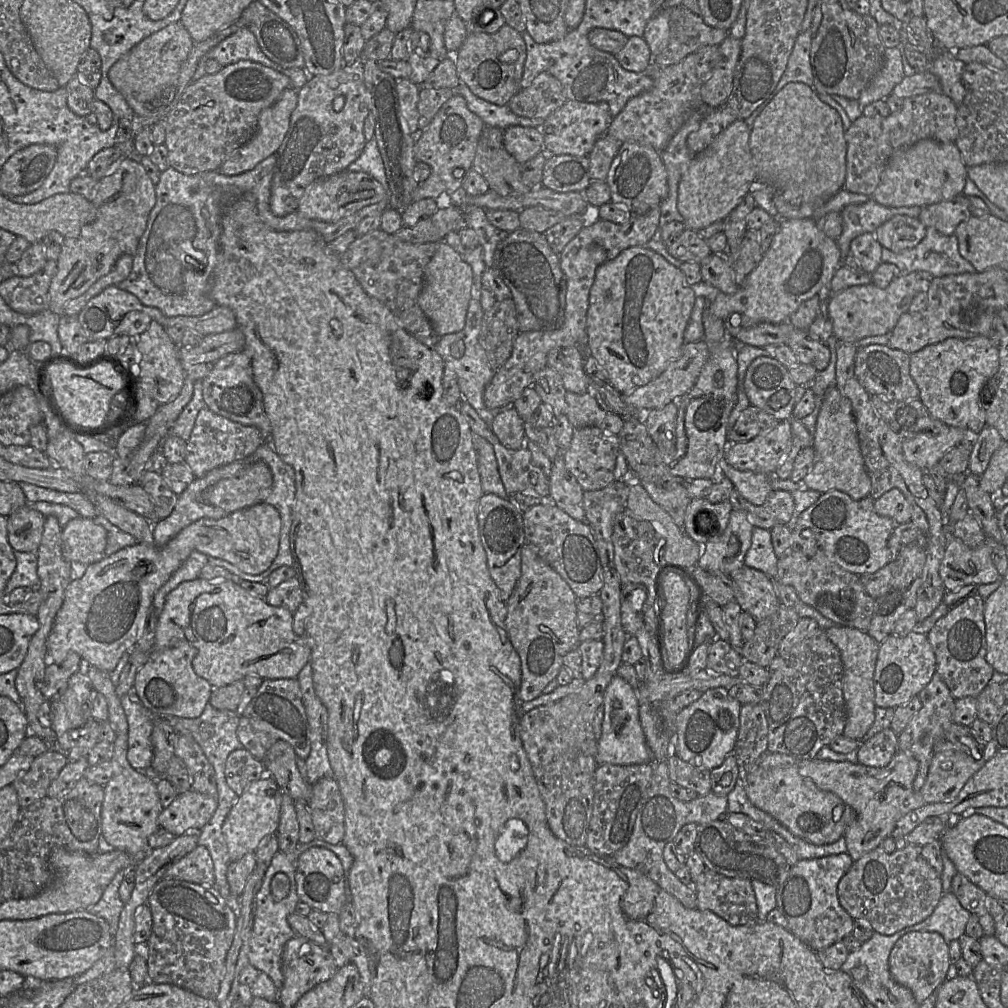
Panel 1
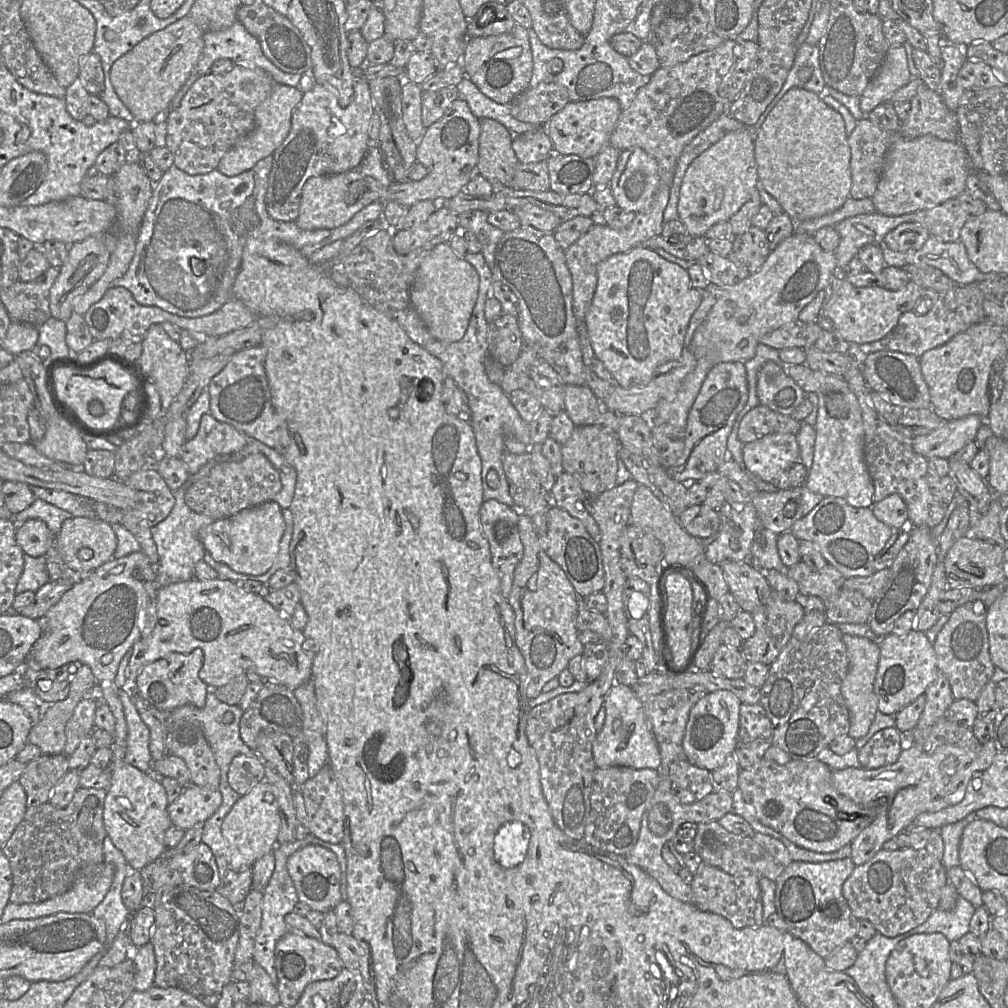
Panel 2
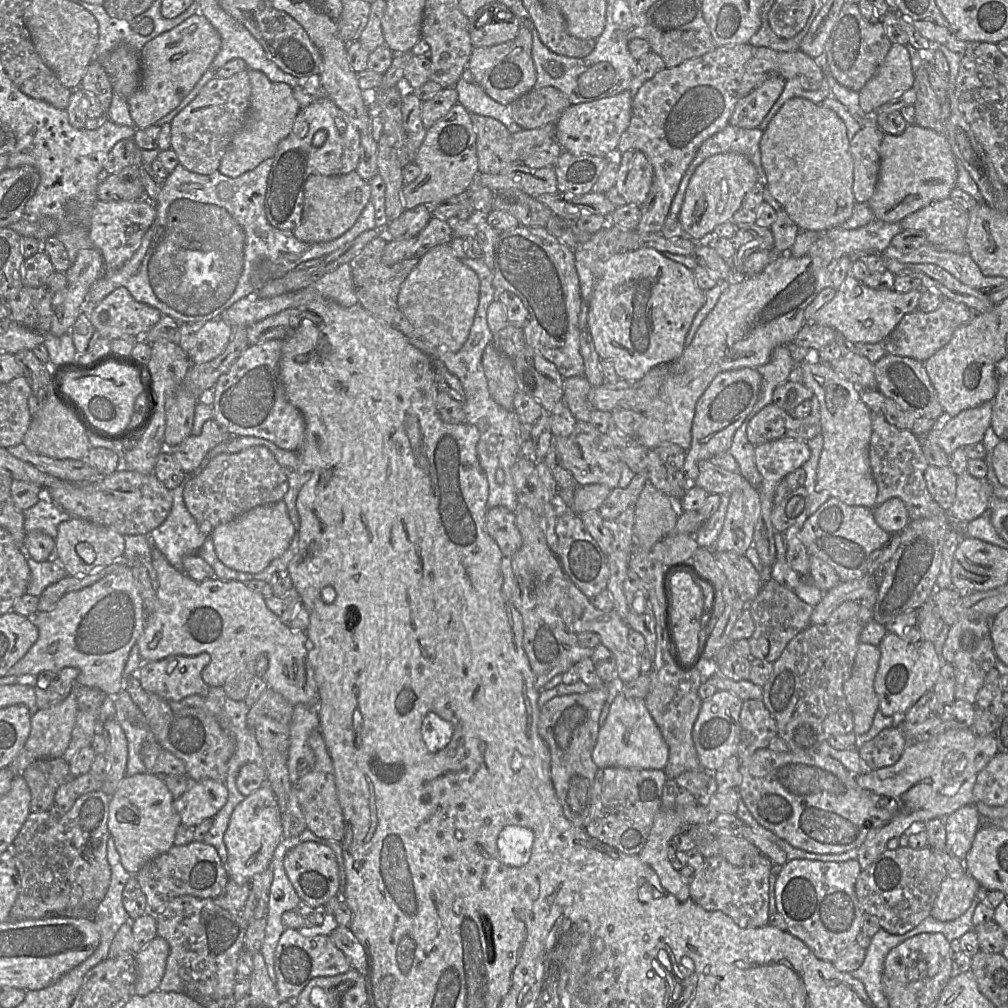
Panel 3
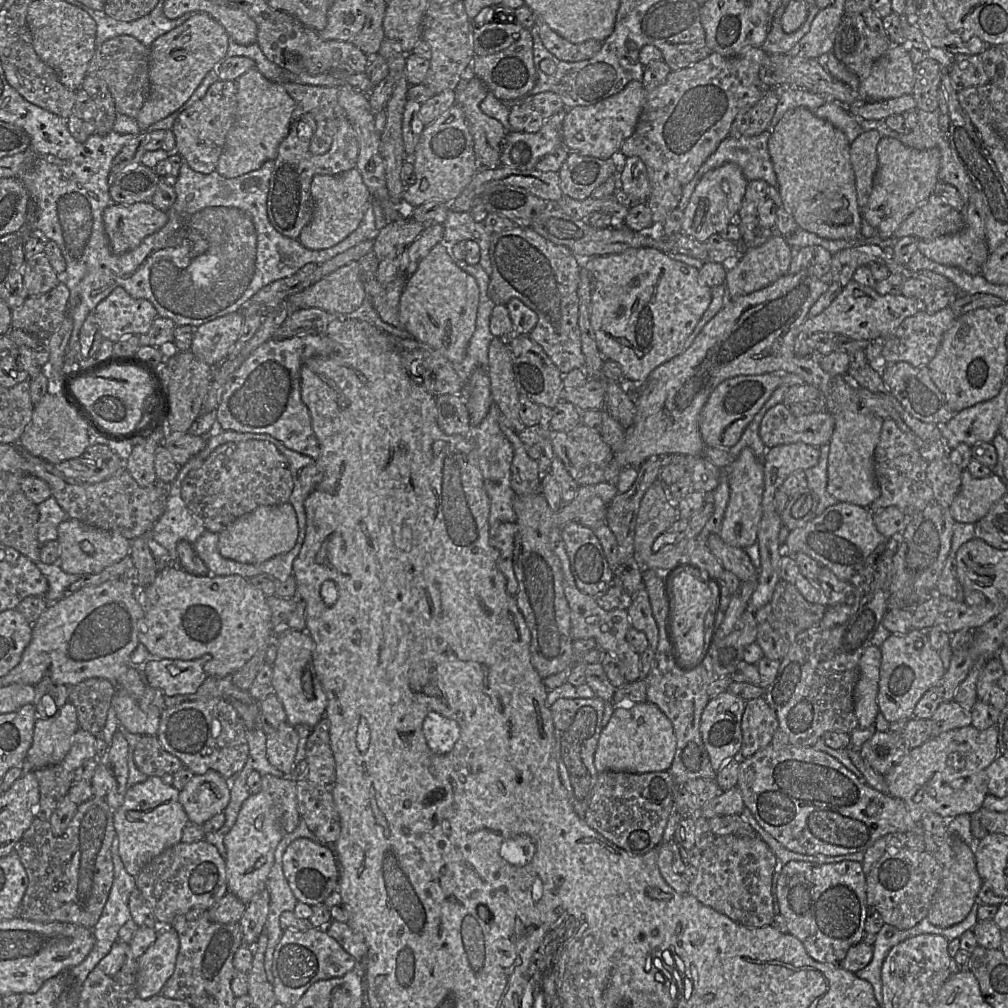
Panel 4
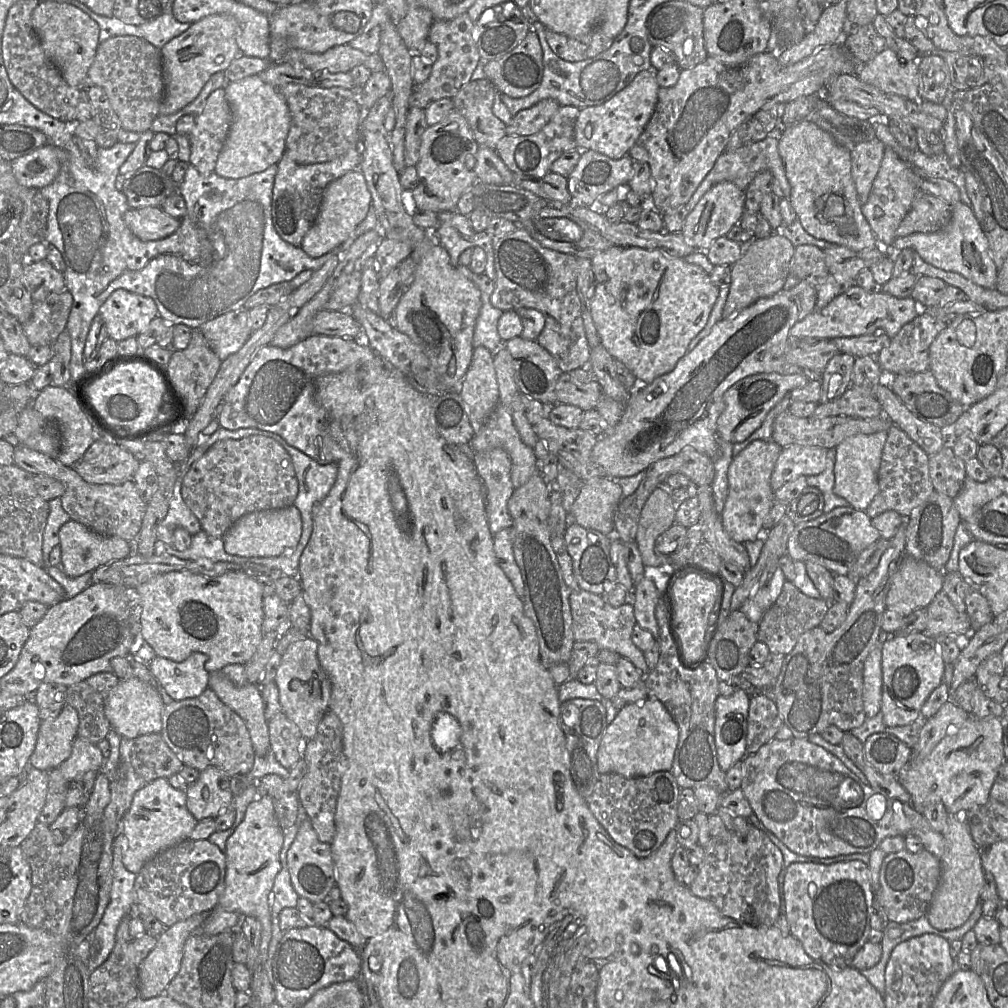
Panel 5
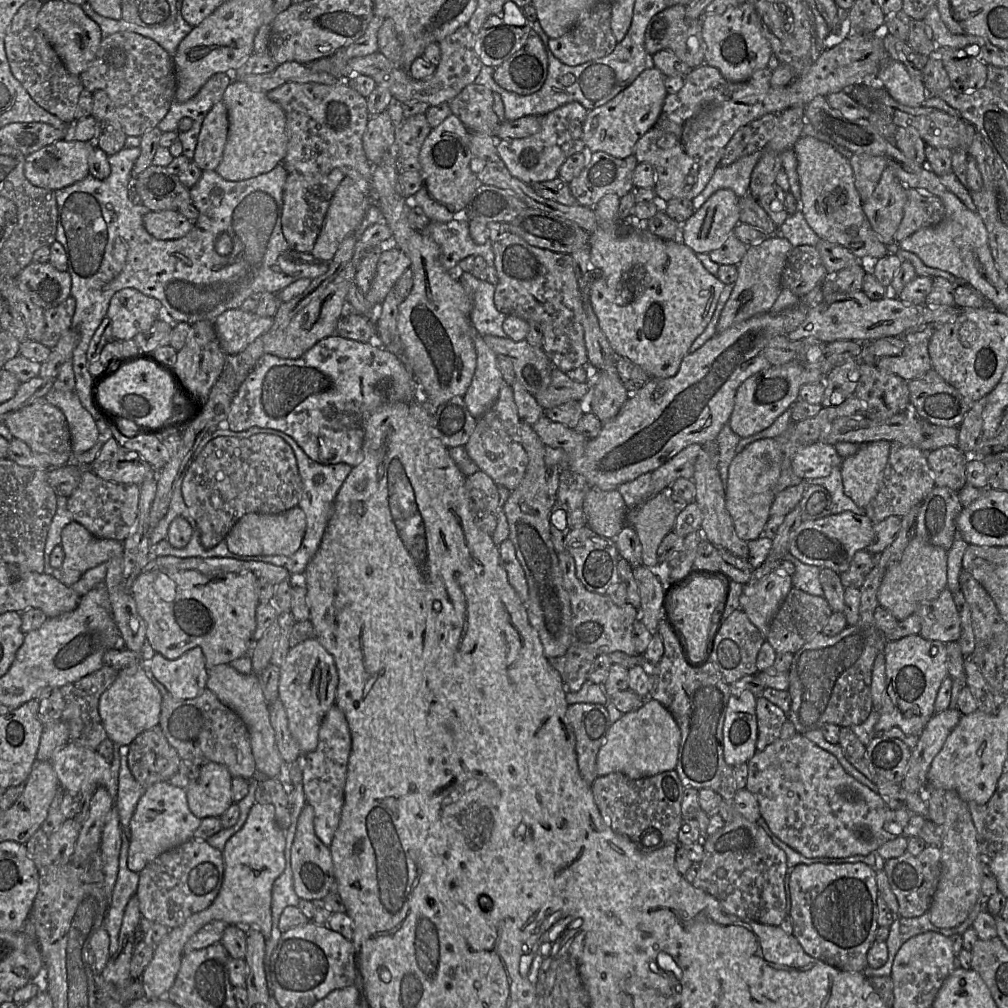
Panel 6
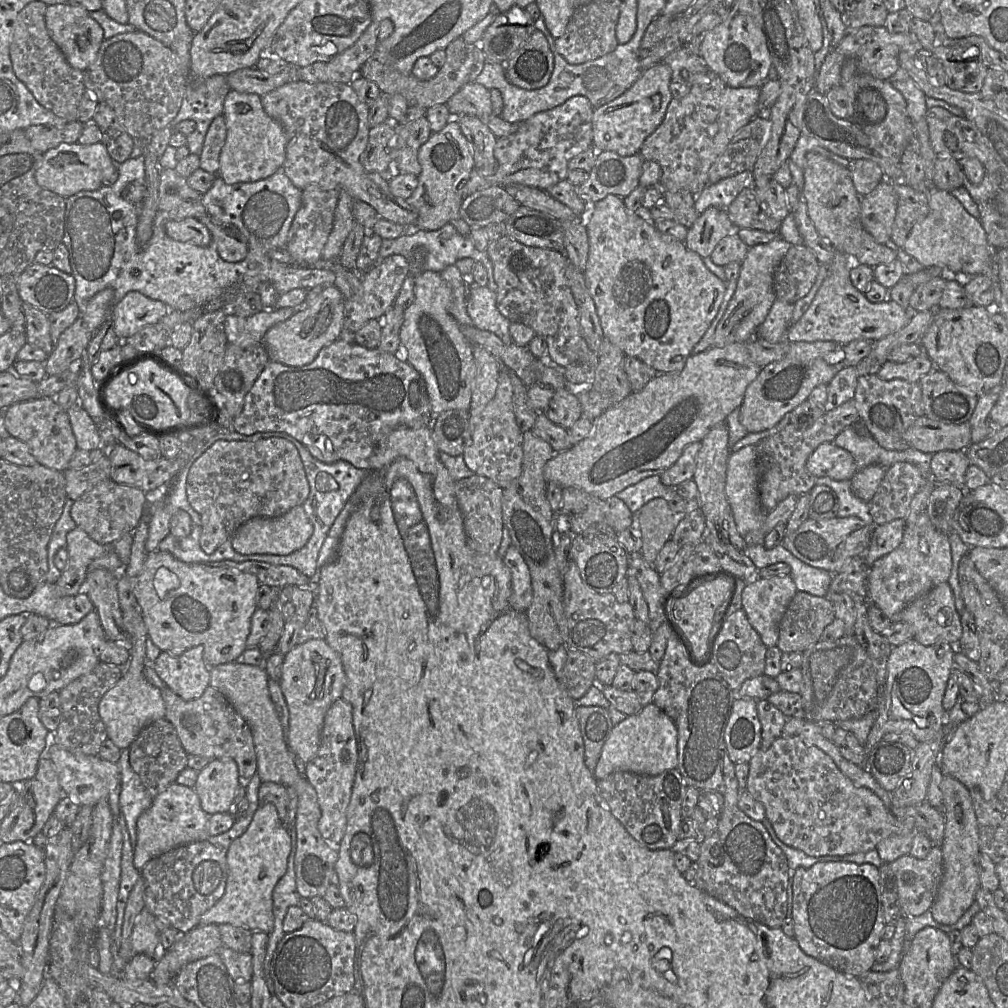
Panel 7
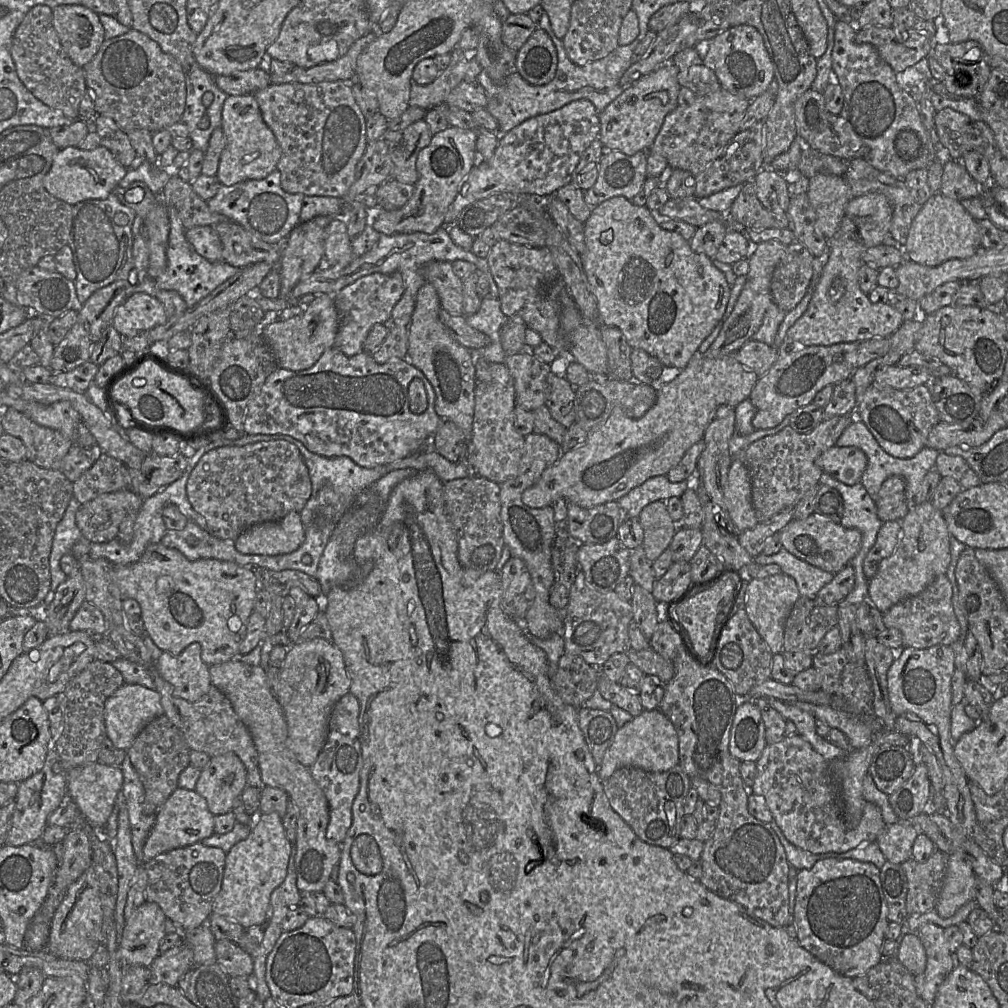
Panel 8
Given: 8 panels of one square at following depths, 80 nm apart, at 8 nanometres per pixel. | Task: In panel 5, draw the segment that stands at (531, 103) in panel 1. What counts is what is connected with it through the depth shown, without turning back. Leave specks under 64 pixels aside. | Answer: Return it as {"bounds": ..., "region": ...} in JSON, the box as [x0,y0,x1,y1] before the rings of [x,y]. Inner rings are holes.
{"bounds":[506,99,559,136],"region":[[[543,99],[530,108],[519,111],[506,125],[507,135],[528,136],[539,132],[559,109],[553,99]]]}

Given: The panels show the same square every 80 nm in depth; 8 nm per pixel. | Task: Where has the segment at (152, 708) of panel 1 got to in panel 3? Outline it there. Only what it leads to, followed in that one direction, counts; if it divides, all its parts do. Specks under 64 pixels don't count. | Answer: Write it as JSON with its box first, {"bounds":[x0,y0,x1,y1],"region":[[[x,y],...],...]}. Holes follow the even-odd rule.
{"bounds":[136,653,210,702],"region":[[[208,653],[196,656],[170,656],[158,661],[143,662],[136,675],[145,691],[156,694],[167,702],[180,701],[191,695],[206,697],[209,686],[202,679],[202,671],[209,664],[210,659]],[[172,661],[176,661],[177,665],[171,673],[168,673],[167,667]]]}

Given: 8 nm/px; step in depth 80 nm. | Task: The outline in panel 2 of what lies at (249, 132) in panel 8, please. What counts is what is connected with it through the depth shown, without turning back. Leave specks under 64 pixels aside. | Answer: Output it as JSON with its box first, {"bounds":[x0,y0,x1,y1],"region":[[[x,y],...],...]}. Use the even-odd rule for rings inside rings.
{"bounds":[217,84,302,176],"region":[[[276,84],[270,95],[255,110],[255,127],[222,157],[217,169],[226,176],[236,176],[252,169],[258,161],[272,155],[285,140],[291,129],[292,113],[301,103],[302,91],[298,87]]]}

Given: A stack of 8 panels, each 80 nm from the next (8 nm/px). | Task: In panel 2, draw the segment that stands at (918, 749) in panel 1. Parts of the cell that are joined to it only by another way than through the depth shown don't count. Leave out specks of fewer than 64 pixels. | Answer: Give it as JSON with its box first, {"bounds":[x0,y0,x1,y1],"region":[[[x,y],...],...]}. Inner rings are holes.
{"bounds":[917,670,954,730],"region":[[[938,670],[935,681],[925,691],[926,703],[917,729],[925,730],[945,716],[946,711],[954,702],[951,686],[946,675]]]}

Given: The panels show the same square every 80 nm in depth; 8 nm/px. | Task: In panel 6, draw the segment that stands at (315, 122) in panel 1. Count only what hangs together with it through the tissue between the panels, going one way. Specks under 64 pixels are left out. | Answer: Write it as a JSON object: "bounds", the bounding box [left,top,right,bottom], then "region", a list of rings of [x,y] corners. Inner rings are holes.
{"bounds":[281,169,344,253],"region":[[[340,169],[319,175],[288,173],[283,189],[281,228],[290,249],[300,253],[311,253],[324,224],[335,190],[344,177]]]}

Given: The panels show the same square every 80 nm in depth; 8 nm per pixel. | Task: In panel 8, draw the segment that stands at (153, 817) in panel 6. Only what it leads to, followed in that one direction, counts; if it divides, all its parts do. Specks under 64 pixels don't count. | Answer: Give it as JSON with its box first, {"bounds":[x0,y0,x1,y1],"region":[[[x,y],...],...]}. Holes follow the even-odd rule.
{"bounds":[141,787,214,864],"region":[[[178,787],[156,814],[155,823],[143,846],[141,864],[161,853],[201,842],[213,834],[214,815],[209,811],[206,800],[195,790]]]}

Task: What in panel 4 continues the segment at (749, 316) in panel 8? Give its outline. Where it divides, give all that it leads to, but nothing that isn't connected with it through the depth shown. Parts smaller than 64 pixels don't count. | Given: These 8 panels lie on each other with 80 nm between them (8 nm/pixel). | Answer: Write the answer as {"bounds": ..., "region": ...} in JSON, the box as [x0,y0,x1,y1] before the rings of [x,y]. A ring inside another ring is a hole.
{"bounds":[725,233,794,298],"region":[[[776,233],[764,244],[745,250],[727,266],[725,281],[728,298],[735,298],[760,290],[787,274],[794,250],[786,239]]]}

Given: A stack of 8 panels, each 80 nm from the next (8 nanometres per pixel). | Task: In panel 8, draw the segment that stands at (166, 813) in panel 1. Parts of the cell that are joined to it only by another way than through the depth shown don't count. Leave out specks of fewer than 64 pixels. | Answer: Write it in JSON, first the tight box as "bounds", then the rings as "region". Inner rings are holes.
{"bounds":[195,755,248,816],"region":[[[217,755],[201,769],[195,791],[206,800],[214,816],[226,814],[232,811],[234,802],[247,787],[247,776],[248,772],[237,755]]]}

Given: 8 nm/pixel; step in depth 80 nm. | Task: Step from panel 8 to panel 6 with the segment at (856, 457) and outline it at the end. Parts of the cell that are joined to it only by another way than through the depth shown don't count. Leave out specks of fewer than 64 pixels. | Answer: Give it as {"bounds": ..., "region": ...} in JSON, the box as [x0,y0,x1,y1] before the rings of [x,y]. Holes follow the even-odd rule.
{"bounds":[792,442,843,481],"region":[[[816,442],[801,448],[792,460],[796,476],[809,481],[830,475],[834,467],[840,467],[843,458],[834,445]]]}

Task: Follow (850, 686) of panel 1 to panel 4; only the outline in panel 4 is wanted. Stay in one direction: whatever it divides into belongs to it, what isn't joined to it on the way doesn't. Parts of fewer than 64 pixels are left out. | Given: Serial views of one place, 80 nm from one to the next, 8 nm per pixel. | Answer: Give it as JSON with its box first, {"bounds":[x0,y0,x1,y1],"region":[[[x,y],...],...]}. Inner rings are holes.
{"bounds":[854,645,882,729],"region":[[[870,645],[860,658],[859,677],[854,688],[855,713],[858,729],[866,729],[879,711],[878,692],[882,653],[880,647]]]}

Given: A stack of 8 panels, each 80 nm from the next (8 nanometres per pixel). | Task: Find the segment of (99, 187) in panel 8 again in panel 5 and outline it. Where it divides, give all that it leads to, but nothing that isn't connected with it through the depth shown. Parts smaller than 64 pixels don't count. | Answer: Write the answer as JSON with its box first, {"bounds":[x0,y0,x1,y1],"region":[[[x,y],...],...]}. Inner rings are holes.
{"bounds":[10,144,67,189],"region":[[[45,144],[10,163],[20,185],[40,189],[55,180],[66,160],[67,153],[63,149]]]}

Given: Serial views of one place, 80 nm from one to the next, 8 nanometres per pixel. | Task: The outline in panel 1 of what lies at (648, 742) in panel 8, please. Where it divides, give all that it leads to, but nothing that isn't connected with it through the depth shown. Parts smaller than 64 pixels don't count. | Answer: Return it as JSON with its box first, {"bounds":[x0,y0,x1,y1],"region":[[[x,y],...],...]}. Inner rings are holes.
{"bounds":[596,675,653,765],"region":[[[618,675],[608,684],[603,698],[602,734],[597,742],[596,762],[602,764],[633,765],[653,762],[639,719],[639,702],[635,690]]]}

